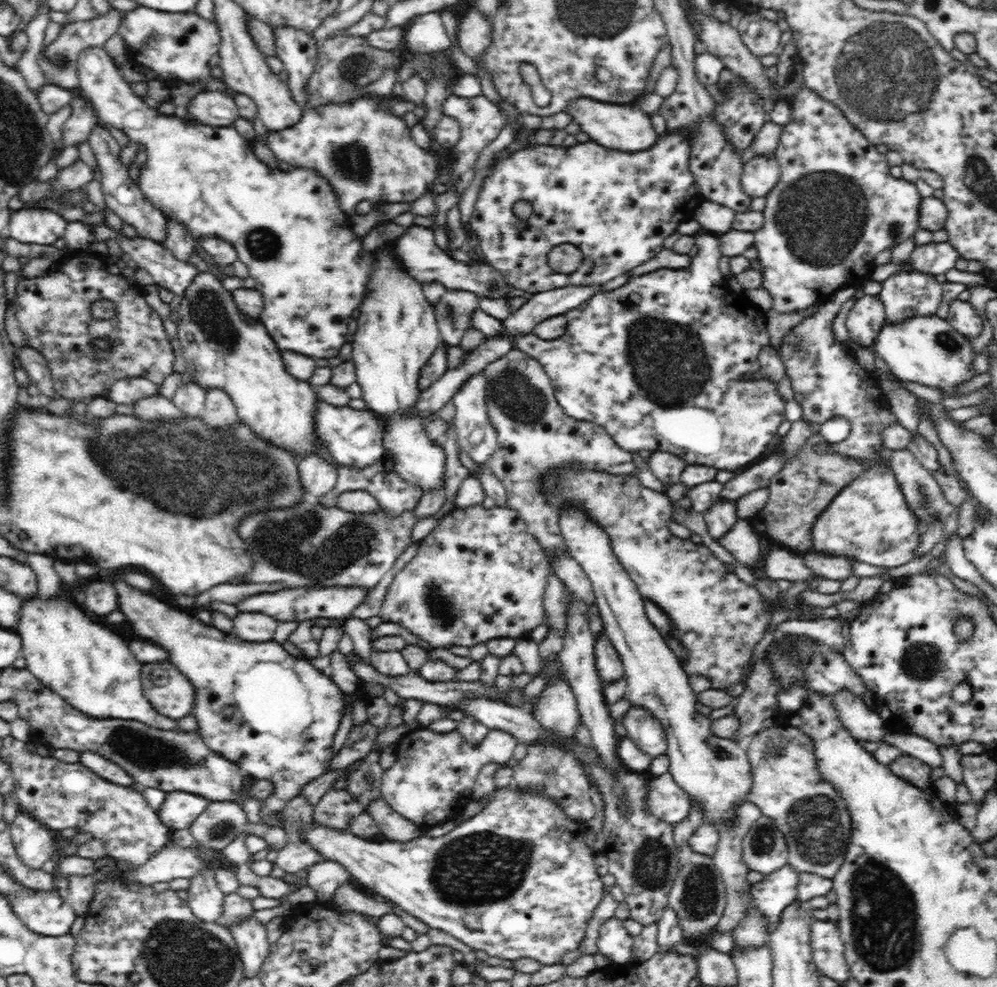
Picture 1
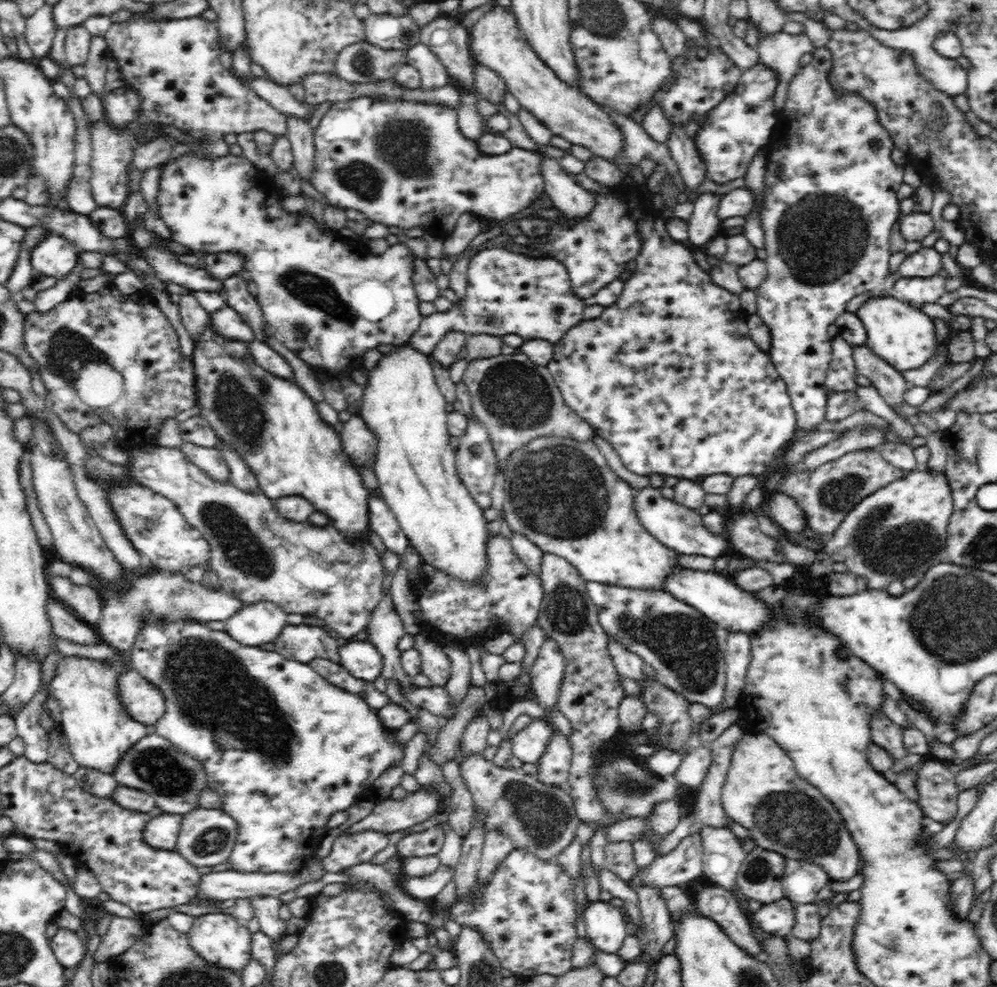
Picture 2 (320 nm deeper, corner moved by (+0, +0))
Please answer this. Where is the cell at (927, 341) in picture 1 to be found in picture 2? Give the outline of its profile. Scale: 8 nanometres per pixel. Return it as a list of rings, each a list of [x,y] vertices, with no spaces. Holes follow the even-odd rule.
[[[877,294],[860,306],[856,313],[867,332],[865,346],[871,348],[898,372],[920,368],[928,362],[936,347],[940,345],[936,340],[934,318],[918,310],[916,306],[910,306],[896,298],[890,296],[878,298]]]

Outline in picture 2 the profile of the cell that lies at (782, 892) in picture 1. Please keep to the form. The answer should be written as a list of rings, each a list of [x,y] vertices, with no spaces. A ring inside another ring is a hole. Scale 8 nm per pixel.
[[[786,897],[764,904],[757,910],[755,920],[760,929],[780,937],[790,937],[795,926],[795,903]]]

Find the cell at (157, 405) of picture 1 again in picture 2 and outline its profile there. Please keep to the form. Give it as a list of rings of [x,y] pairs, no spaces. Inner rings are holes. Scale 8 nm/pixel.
[[[183,442],[182,451],[186,457],[205,470],[206,474],[211,474],[215,480],[224,482],[229,480],[230,470],[226,459],[218,449],[204,448]]]

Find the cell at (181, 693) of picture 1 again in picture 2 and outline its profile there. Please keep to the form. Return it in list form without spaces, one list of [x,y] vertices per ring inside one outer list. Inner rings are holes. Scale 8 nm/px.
[[[136,669],[122,673],[120,678],[120,697],[134,721],[147,726],[156,722],[165,714],[165,695],[158,685],[146,680]]]

